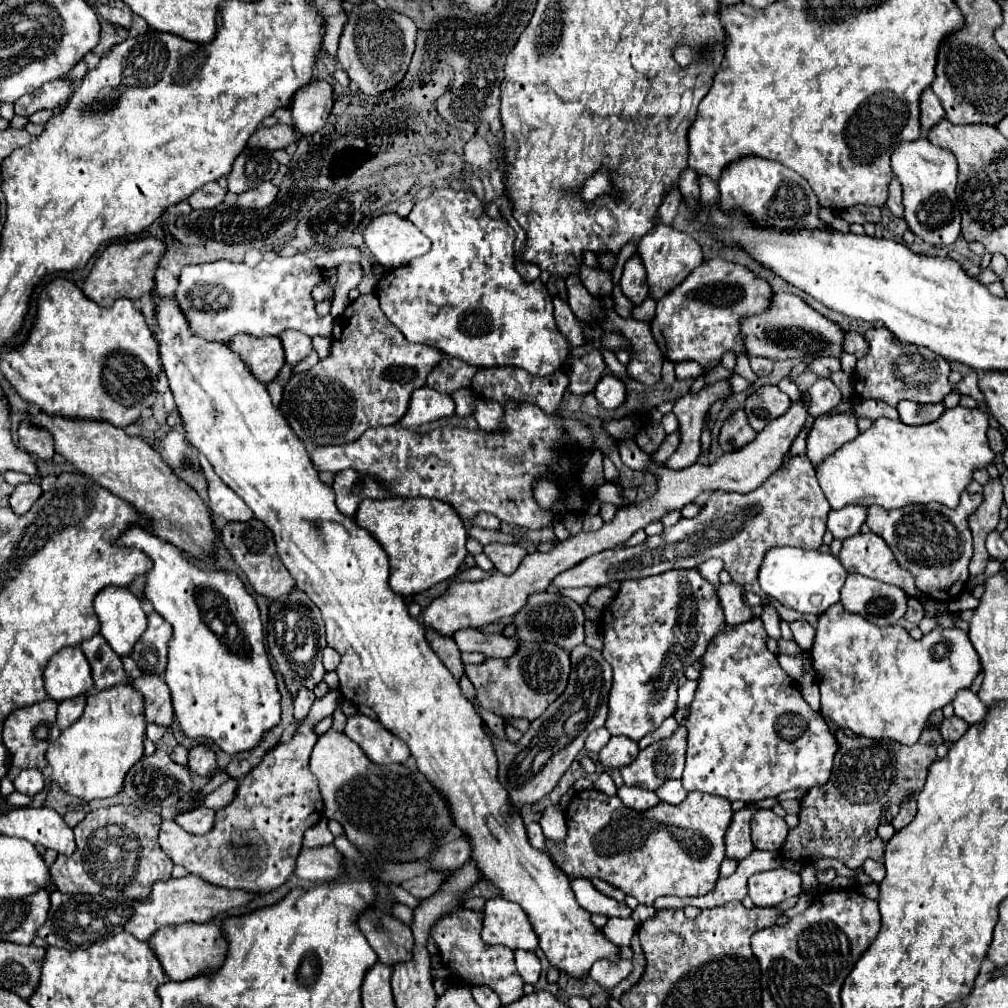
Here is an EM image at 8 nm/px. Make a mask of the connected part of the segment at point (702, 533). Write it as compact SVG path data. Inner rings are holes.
M806 456L790 458L778 472L774 472L760 488L748 494L712 492L700 514L692 520L680 518L658 536L648 536L642 544L632 548L610 548L584 558L580 564L560 572L552 580L558 588L604 586L614 580L646 578L662 574L672 568L696 568L708 558L724 560L724 568L738 584L756 580L764 552L774 546L794 546L802 550L816 550L826 532L826 516L830 504L816 482L810 482L810 460Z

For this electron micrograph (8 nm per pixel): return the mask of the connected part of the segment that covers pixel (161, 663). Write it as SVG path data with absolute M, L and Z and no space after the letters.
M152 612L148 616L148 628L140 636L140 642L136 642L130 652L130 658L138 664L142 674L156 674L156 676L164 674L170 636L172 628L166 624L166 620L158 612Z

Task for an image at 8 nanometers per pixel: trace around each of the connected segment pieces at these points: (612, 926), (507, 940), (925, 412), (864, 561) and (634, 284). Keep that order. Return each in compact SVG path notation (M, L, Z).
M608 918L602 932L610 942L614 942L618 946L628 946L636 928L638 928L638 924L632 918Z
M502 896L490 898L484 908L482 940L486 944L502 944L512 950L536 950L538 936L526 916L526 912Z
M902 400L898 404L900 420L904 424L910 424L910 426L920 426L920 424L934 422L936 418L942 416L944 410L946 410L944 404L916 404L912 400Z
M860 532L846 538L842 542L838 560L850 574L856 572L886 584L894 584L908 596L922 596L912 580L912 574L896 564L892 550L874 532Z
M634 254L626 260L620 286L622 286L622 292L634 302L634 306L640 306L644 302L644 298L648 296L646 270L644 270L644 264L638 254Z

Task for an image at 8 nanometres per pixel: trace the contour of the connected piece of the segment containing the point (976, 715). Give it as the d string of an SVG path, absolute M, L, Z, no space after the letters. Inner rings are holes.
M966 688L956 694L956 698L952 700L952 706L954 706L954 714L960 716L962 720L966 720L968 724L982 722L988 712L984 702L978 698L978 694L974 694L972 690L966 690Z

